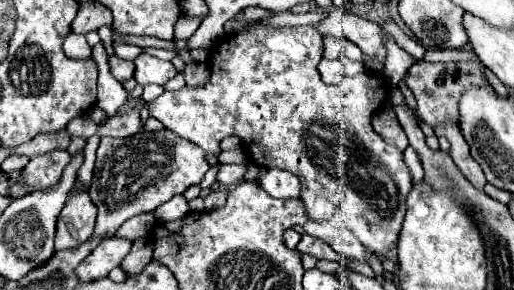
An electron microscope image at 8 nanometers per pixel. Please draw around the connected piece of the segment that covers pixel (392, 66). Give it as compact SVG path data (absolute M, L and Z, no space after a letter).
M383 30L383 38L385 38L385 44L387 44L387 60L385 60L385 78L393 84L393 86L397 86L397 82L405 76L405 72L407 72L407 68L411 66L411 62L413 62L413 58L405 52L405 50L401 50L397 44L395 44L395 40Z

